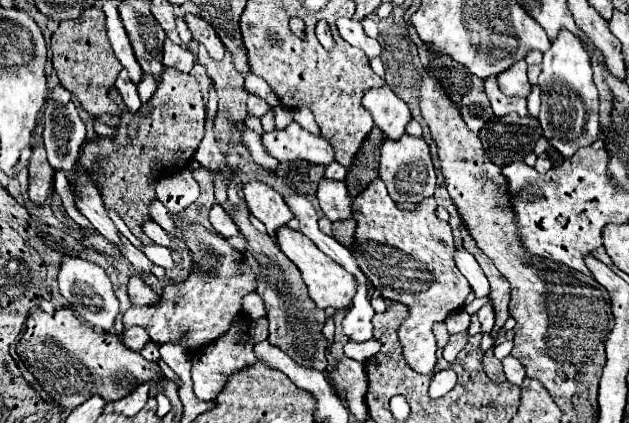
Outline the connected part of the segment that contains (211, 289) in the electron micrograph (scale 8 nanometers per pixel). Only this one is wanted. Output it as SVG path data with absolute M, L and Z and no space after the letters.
M184 225L182 233L186 247L194 253L196 267L192 275L182 283L164 287L162 305L130 307L124 313L124 327L144 327L150 339L160 345L168 339L176 341L180 333L190 331L186 347L194 351L228 331L234 317L242 313L242 295L256 289L256 277L252 271L240 271L238 263L242 255L224 237L206 231L202 225Z

